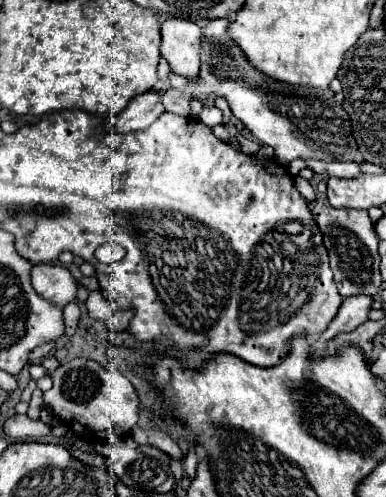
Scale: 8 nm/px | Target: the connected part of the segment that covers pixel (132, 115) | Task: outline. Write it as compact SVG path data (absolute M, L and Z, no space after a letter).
M150 90L132 98L132 102L128 102L124 112L114 120L110 120L110 126L116 132L138 132L148 128L162 112L164 112L162 94Z

